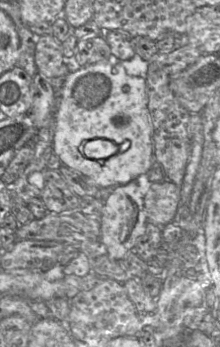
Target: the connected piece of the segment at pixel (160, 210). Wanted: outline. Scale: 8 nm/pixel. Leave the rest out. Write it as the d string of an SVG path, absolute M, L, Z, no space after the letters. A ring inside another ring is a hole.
M172 181L154 182L144 198L147 219L159 227L172 223L180 204L180 190Z

